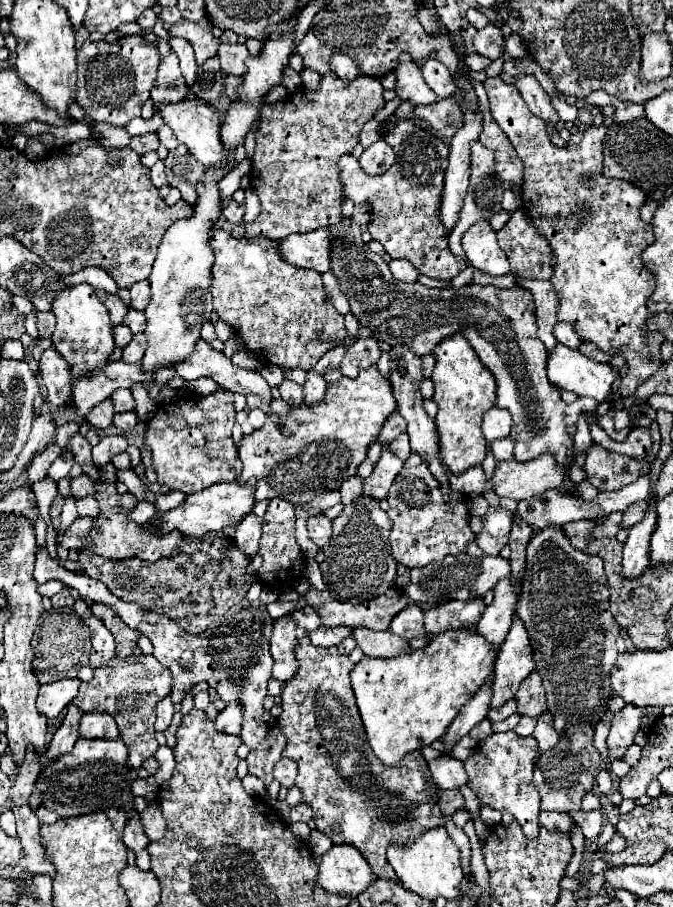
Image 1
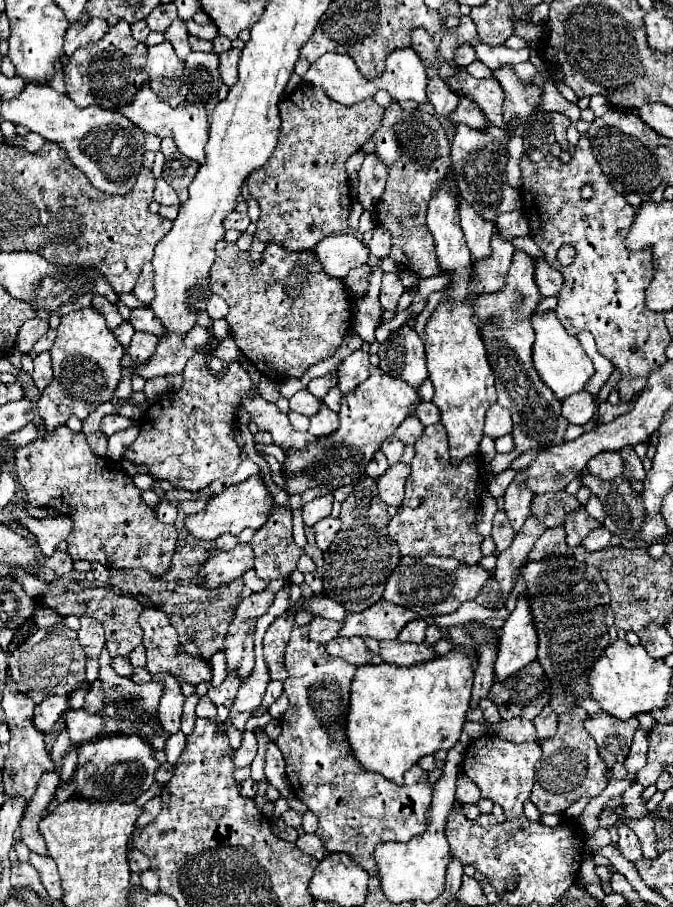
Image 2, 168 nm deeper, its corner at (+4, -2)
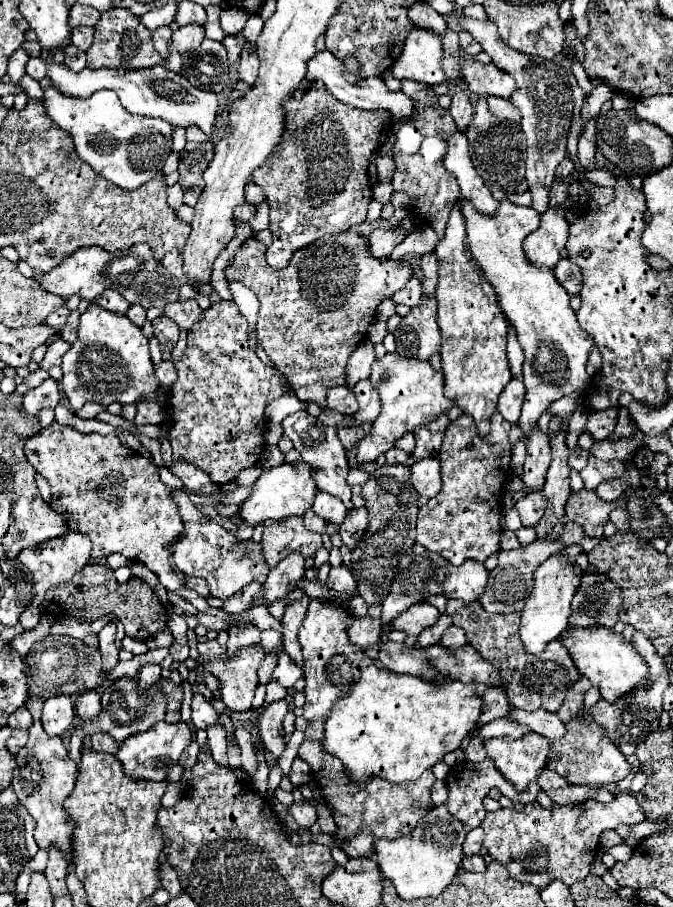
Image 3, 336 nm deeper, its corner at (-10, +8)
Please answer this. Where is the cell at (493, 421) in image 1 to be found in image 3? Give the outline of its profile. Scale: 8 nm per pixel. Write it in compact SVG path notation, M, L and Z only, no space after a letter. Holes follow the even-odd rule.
M513 378L505 390L501 392L499 396L499 404L497 404L497 410L501 412L501 416L509 422L517 422L519 416L521 416L521 404L523 404L523 398L525 398L525 386L523 386L523 380L521 378Z

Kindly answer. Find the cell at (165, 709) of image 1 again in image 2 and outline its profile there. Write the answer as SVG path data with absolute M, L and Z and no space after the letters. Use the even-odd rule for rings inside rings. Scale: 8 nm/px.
M159 674L159 678L165 684L161 704L159 704L159 722L165 732L175 734L181 728L179 722L181 722L181 710L183 710L185 696L181 692L179 682L171 674Z

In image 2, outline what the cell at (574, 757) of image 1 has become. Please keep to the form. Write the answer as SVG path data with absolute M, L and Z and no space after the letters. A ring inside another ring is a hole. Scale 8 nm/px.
M573 708L569 714L559 716L559 730L553 738L541 740L543 756L537 762L537 774L533 784L531 802L541 814L561 814L579 798L595 798L607 786L605 782L605 762L599 758L595 740L585 730L587 712L583 708Z

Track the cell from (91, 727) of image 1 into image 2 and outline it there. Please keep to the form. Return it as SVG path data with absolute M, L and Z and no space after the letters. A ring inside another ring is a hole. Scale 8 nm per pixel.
M67 710L65 722L69 728L69 738L75 744L97 738L97 734L101 734L101 726L103 726L101 716L87 714L85 710Z

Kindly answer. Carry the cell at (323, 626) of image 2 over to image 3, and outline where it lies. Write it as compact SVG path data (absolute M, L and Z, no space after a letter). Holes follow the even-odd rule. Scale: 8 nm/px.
M371 616L355 618L353 626L349 628L347 634L349 634L351 642L357 644L357 646L363 646L363 648L377 646L377 644L381 644L381 638L379 638L379 634L381 634L381 620L375 620Z

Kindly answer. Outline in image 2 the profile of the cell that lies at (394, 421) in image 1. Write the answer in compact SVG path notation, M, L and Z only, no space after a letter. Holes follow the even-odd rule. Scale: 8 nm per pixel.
M409 416L409 418L405 418L403 420L403 424L397 428L397 438L399 440L403 440L403 442L415 442L421 434L423 434L423 430L425 430L425 426L419 422L419 418L417 416Z

